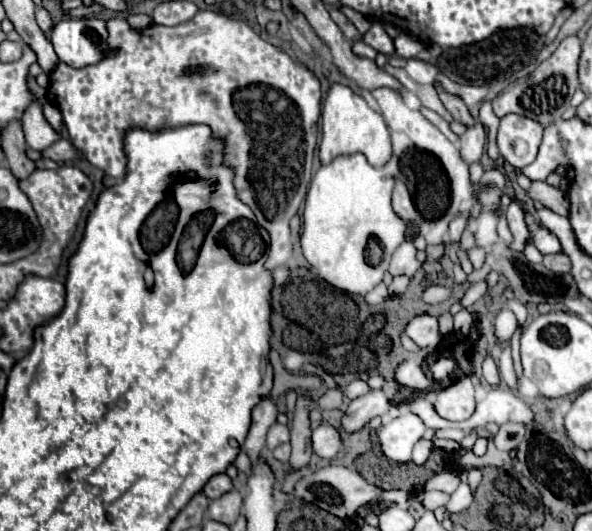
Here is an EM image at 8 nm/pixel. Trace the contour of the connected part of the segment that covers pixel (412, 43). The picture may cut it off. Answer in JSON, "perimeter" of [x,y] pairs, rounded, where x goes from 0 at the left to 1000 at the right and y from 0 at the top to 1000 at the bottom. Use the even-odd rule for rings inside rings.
{"perimeter":[[[677,62],[677,66],[674,66],[674,70],[667,70],[664,77],[667,77],[667,89],[671,89],[667,104],[684,107],[684,111],[708,104],[708,96],[715,92],[715,85],[708,81],[708,73],[704,73],[701,66],[694,66],[694,62],[688,62],[688,66],[684,66],[684,62]]]}

